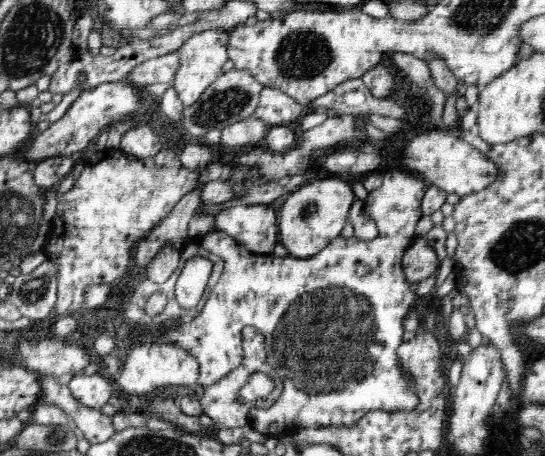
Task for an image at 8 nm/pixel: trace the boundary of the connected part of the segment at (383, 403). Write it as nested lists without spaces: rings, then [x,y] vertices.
[[[402,167],[392,168],[389,172],[383,174],[382,185],[371,191],[364,200],[364,212],[370,216],[370,219],[376,222],[378,226],[378,235],[372,240],[362,240],[352,236],[350,238],[342,238],[338,236],[332,239],[330,243],[316,255],[310,259],[281,259],[274,257],[272,254],[260,254],[248,251],[244,246],[240,245],[231,235],[226,232],[216,231],[212,233],[206,233],[206,236],[199,242],[201,247],[208,249],[210,253],[217,255],[224,260],[224,271],[220,276],[216,285],[212,286],[210,293],[207,295],[207,302],[204,307],[193,317],[192,321],[188,323],[182,323],[176,329],[168,329],[165,333],[162,333],[158,337],[157,341],[164,341],[168,343],[175,343],[177,347],[181,347],[186,350],[188,354],[196,358],[199,366],[199,376],[197,383],[204,388],[210,384],[226,377],[234,368],[241,364],[244,357],[244,349],[242,348],[241,331],[246,326],[252,326],[258,328],[265,337],[265,349],[268,355],[268,364],[275,369],[276,374],[283,381],[283,392],[281,397],[268,409],[250,409],[248,411],[248,423],[250,426],[259,431],[264,436],[274,437],[282,434],[293,435],[302,428],[324,428],[334,425],[335,427],[350,427],[358,423],[360,417],[364,417],[368,411],[376,409],[385,409],[386,411],[412,411],[414,407],[418,407],[420,398],[412,391],[412,385],[414,385],[414,378],[410,374],[404,374],[400,370],[399,358],[397,357],[397,350],[400,345],[404,343],[402,335],[404,335],[404,319],[408,312],[412,310],[412,305],[416,301],[415,286],[408,282],[406,274],[404,274],[404,268],[402,268],[402,257],[404,257],[404,251],[416,241],[418,236],[416,235],[416,225],[420,221],[423,214],[421,213],[421,201],[428,189],[428,183],[418,177],[414,173],[410,173],[408,170]]]

